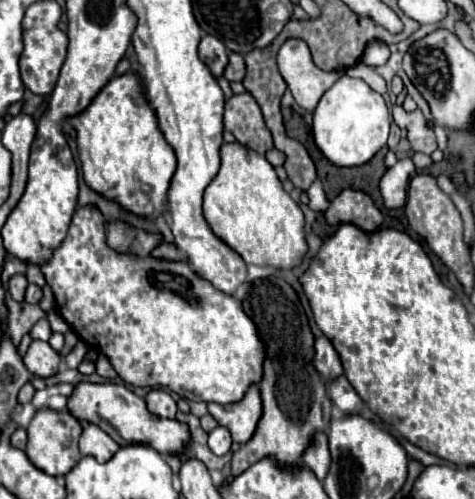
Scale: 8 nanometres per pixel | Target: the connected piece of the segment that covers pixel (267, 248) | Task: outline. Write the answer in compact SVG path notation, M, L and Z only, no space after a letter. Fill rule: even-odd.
M225 143L221 147L221 169L205 189L203 215L213 233L247 263L293 269L307 253L303 211L289 193L283 191L273 165L263 155L249 151L239 143Z

